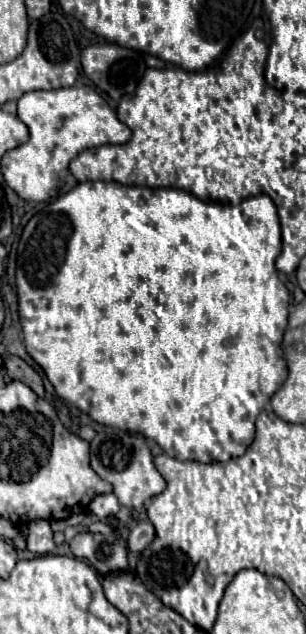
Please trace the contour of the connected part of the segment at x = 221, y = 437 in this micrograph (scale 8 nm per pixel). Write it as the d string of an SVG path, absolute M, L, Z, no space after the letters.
M105 181L79 183L75 189L51 201L43 211L31 217L17 247L17 295L25 349L45 371L57 395L79 407L93 421L123 431L141 433L153 439L163 451L167 451L167 455L181 461L211 463L235 459L243 455L253 443L255 419L287 375L285 359L281 353L281 339L287 327L289 291L279 281L275 269L275 259L279 253L281 225L275 203L267 195L249 197L239 205L221 205L203 203L195 195L181 189L125 187Z

